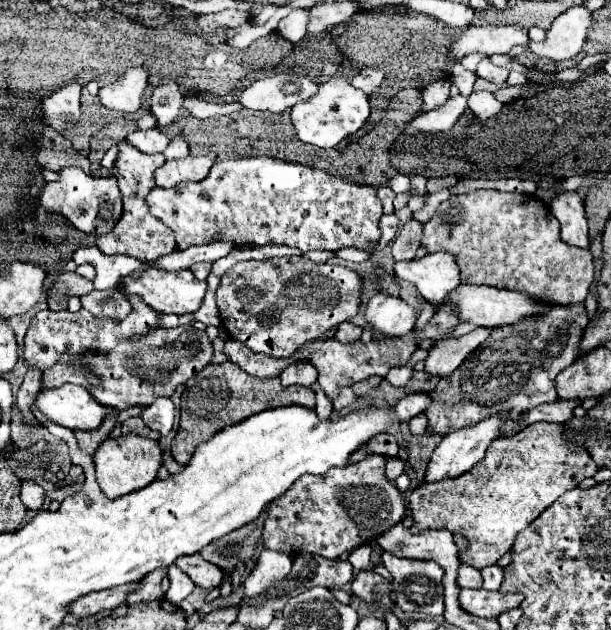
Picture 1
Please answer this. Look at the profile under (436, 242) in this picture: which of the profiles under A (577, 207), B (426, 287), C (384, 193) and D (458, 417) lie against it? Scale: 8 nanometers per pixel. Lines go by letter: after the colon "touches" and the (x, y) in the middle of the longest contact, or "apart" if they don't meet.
A: touches (559, 232)
B: touches (455, 259)
C: apart
D: touches (569, 304)

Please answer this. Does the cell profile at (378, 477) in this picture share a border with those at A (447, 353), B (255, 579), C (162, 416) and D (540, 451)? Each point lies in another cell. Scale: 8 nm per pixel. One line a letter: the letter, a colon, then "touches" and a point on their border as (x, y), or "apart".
A: apart
B: touches (279, 551)
C: apart
D: touches (406, 506)

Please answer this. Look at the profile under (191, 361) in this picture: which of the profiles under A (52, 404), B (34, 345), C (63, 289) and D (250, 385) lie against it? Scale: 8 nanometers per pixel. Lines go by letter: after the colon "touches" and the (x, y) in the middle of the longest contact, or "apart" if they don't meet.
A: touches (78, 385)
B: touches (115, 345)
C: apart
D: touches (196, 373)

